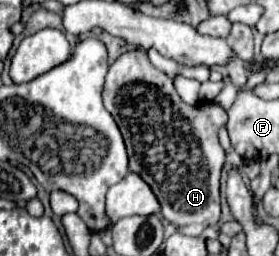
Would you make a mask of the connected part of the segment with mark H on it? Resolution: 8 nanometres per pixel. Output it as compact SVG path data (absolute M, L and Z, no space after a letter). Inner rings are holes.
M133 49L123 53L107 73L103 87L103 103L113 115L121 129L125 147L129 153L129 169L137 173L155 193L161 203L163 217L175 225L183 235L199 237L209 225L217 225L221 217L219 205L219 179L225 165L225 151L219 145L219 129L227 125L227 111L215 101L199 101L197 105L187 105L175 91L171 79L159 71L147 57L145 51Z

